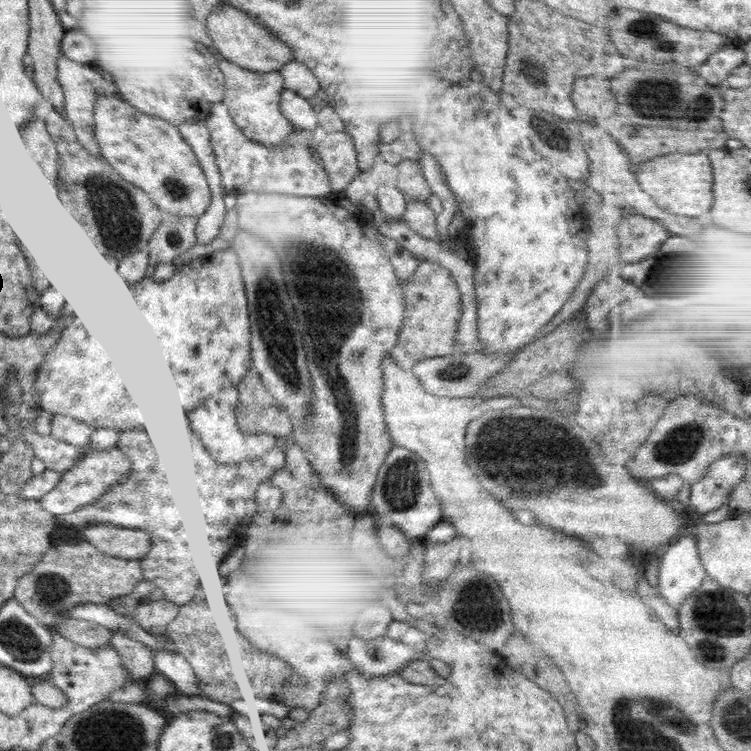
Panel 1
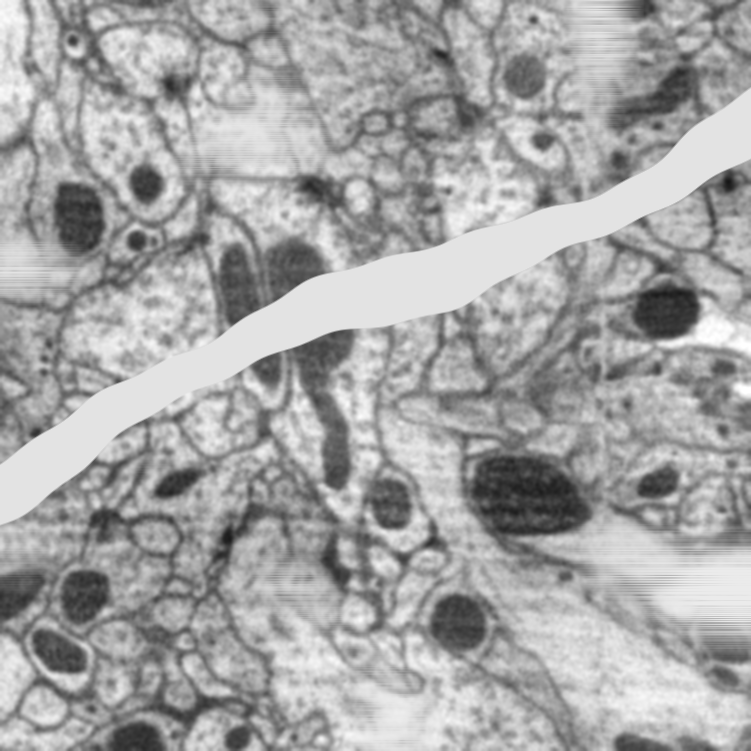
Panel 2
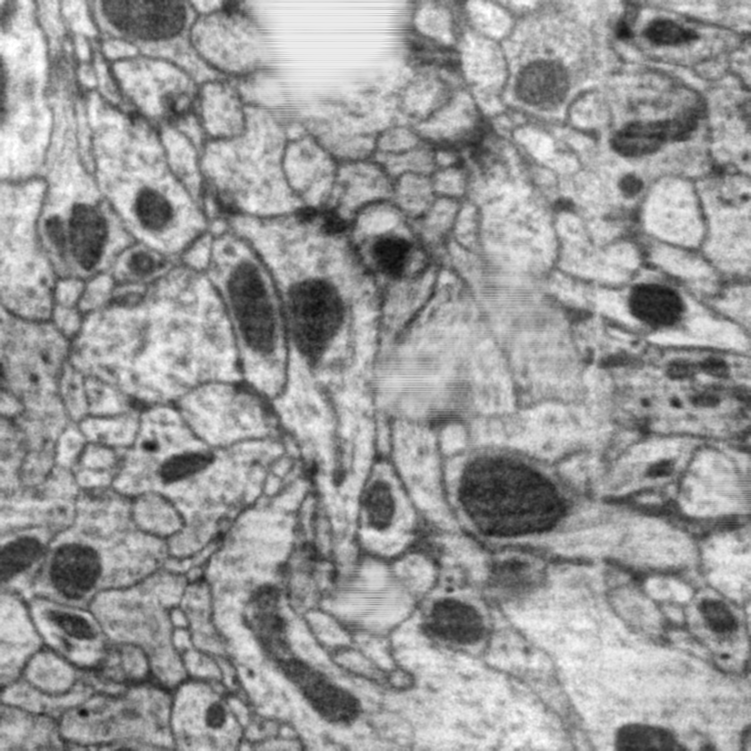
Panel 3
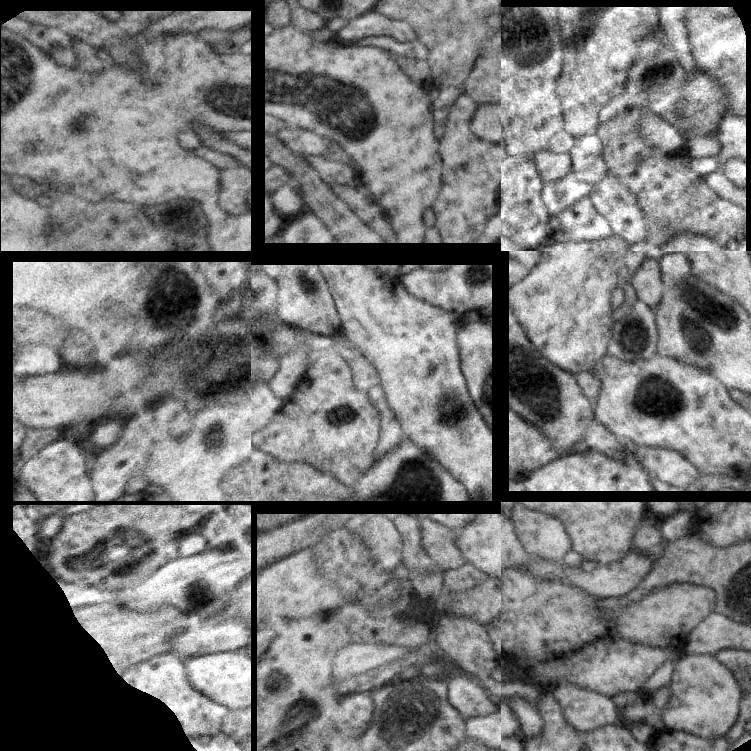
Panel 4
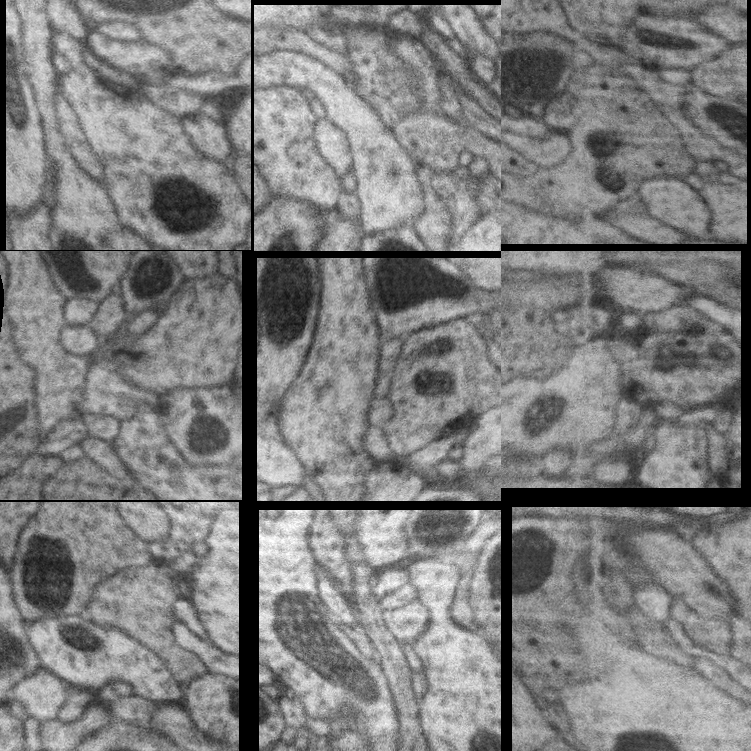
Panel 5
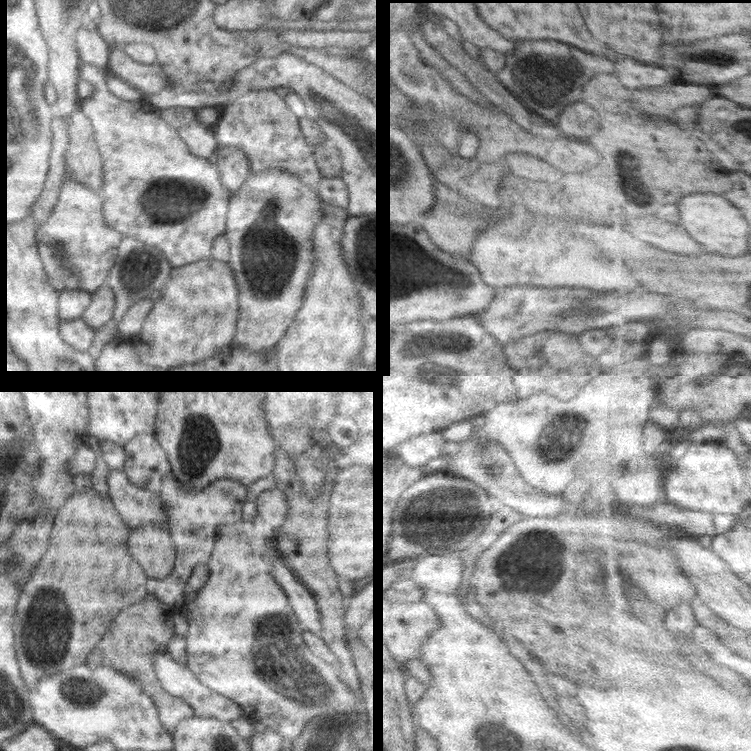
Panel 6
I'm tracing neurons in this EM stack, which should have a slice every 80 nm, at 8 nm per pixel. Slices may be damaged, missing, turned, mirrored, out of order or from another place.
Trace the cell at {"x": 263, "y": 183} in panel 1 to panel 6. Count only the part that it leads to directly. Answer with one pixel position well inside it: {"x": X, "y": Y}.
{"x": 258, "y": 121}

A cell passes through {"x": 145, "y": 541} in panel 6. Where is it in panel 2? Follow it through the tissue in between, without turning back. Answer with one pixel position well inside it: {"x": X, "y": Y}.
{"x": 157, "y": 536}

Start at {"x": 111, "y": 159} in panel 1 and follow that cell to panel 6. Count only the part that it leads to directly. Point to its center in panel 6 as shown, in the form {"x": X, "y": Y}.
{"x": 154, "y": 191}

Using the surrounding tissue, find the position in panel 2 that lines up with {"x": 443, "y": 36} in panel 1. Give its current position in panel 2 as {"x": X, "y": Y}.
{"x": 434, "y": 50}

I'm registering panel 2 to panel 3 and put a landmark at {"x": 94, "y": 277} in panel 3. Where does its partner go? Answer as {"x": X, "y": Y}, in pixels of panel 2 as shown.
{"x": 85, "y": 265}

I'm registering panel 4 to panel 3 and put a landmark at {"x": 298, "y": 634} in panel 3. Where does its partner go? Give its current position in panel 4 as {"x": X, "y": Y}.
{"x": 307, "y": 116}

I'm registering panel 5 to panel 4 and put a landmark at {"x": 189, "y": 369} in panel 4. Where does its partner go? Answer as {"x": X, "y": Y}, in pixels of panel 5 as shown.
{"x": 524, "y": 482}

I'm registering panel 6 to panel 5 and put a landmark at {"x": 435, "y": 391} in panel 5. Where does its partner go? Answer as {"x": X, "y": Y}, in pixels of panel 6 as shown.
{"x": 437, "y": 382}

